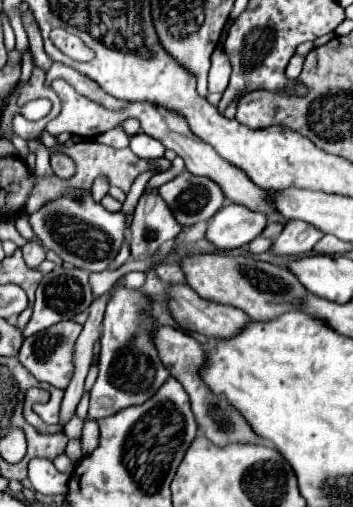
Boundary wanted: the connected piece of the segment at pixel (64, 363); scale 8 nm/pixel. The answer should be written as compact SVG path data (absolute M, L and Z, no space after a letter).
M60 321L58 325L54 325L52 329L46 329L44 333L36 333L28 339L24 339L18 361L38 379L38 381L46 381L56 389L66 389L72 375L74 375L74 343L78 339L82 331L82 325L78 325L76 321Z

